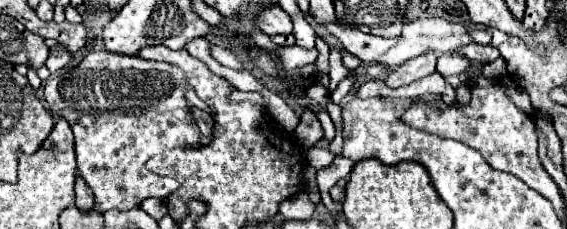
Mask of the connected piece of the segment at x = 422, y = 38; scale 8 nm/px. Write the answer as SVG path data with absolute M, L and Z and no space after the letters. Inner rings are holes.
M422 18L422 20L414 20L410 24L404 26L402 34L400 36L394 36L394 38L380 38L380 36L372 36L372 34L366 34L362 30L356 30L356 28L342 28L340 24L334 24L334 22L326 22L324 24L326 30L336 36L340 40L340 44L354 56L358 56L364 64L370 64L370 62L382 62L386 66L398 66L400 62L408 60L408 58L414 58L426 50L438 50L438 52L450 52L450 50L458 50L466 44L472 44L472 36L468 32L468 28L464 24L454 24L454 22L448 22L444 18Z

